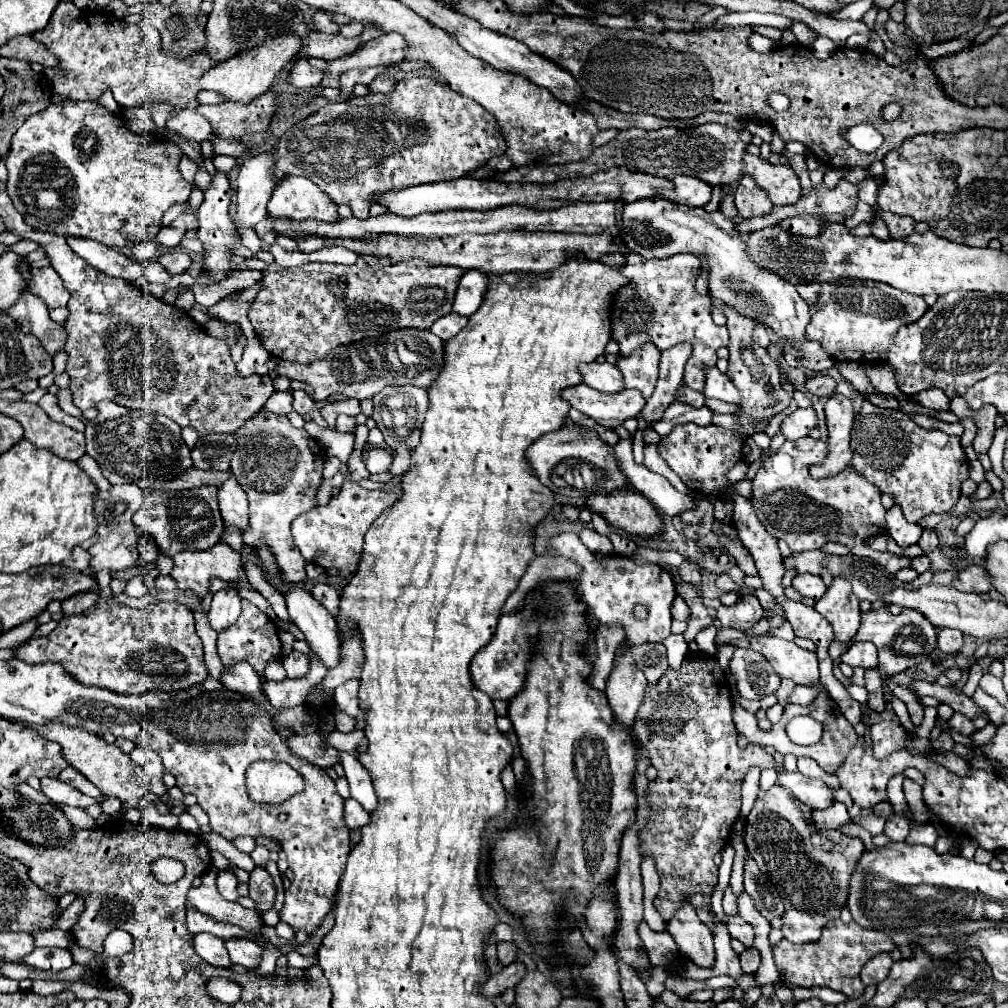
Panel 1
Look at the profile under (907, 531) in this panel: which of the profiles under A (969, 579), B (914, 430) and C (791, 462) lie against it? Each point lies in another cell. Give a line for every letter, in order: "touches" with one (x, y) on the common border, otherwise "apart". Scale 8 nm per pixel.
A: apart
B: touches (904, 516)
C: touches (885, 521)

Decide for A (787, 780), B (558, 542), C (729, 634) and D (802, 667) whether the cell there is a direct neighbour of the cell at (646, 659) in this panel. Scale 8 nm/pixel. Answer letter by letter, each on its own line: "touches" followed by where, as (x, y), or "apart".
A: apart
B: touches (646, 642)
C: apart
D: apart

